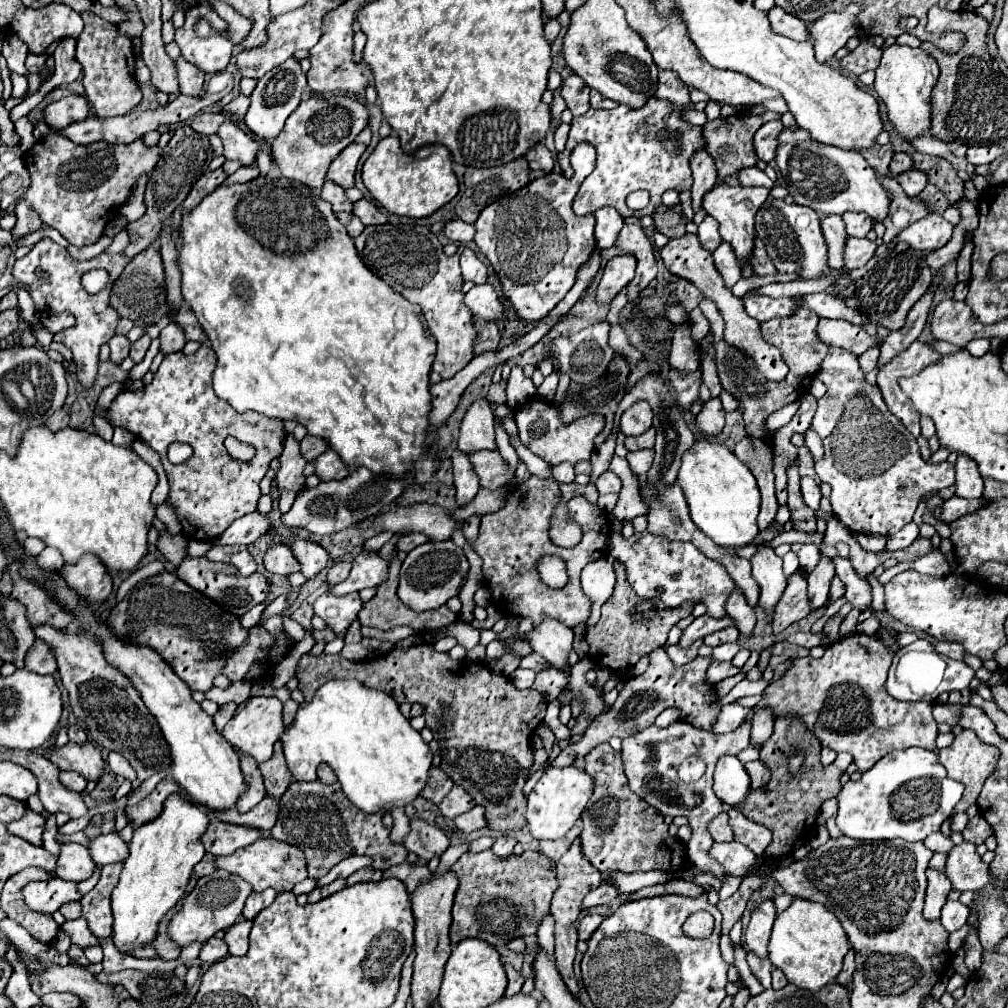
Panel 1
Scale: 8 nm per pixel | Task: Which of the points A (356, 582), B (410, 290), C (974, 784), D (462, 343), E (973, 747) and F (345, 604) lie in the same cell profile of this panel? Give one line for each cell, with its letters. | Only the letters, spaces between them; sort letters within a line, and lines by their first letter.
A
B D
C E
F

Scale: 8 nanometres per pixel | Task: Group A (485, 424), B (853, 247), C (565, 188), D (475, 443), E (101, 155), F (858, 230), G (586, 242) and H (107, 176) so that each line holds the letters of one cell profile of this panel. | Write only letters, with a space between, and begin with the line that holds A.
A D
B
C G
E H
F

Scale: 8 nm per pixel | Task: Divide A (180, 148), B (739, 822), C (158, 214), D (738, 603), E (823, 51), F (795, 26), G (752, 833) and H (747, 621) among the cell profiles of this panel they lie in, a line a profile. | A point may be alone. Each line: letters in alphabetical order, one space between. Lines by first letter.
A C
B G
D H
E
F

